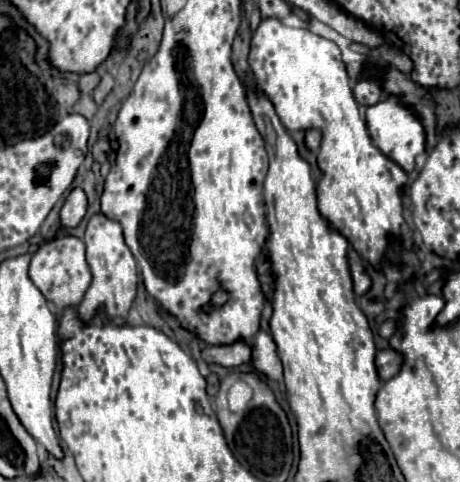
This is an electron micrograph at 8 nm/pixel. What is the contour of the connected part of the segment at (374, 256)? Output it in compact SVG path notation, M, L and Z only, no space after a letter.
M262 18L260 26L252 36L250 48L250 72L258 88L270 98L286 130L322 130L322 146L318 154L318 166L322 170L322 180L318 182L318 206L320 214L328 220L334 230L340 230L348 242L360 252L370 264L380 268L382 256L388 252L388 234L394 234L402 240L404 250L414 250L412 232L406 226L402 214L402 194L408 182L408 174L396 166L388 156L384 156L372 142L361 107L356 102L350 78L346 74L346 64L342 62L342 52L338 44L312 34L308 28L288 28L278 18Z

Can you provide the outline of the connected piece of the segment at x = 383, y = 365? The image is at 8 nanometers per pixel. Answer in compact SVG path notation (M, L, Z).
M386 348L386 350L380 350L376 354L376 368L378 368L378 378L382 382L390 380L398 370L400 370L400 354L396 354L392 348Z

